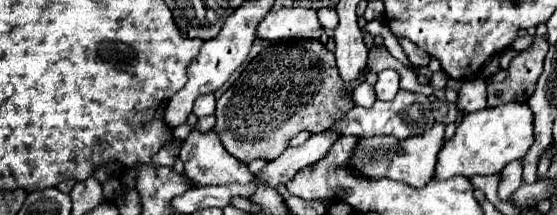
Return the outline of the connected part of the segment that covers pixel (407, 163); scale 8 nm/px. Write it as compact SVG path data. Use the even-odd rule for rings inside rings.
M437 123L435 127L431 127L431 131L425 131L419 137L409 137L409 139L403 139L403 141L399 141L393 135L359 137L359 143L353 149L351 157L345 161L345 165L351 167L357 175L367 177L367 179L389 177L389 179L405 181L407 185L411 185L415 189L421 189L433 177L433 169L435 169L435 163L437 163L437 153L443 147L443 131L445 131L445 125Z

